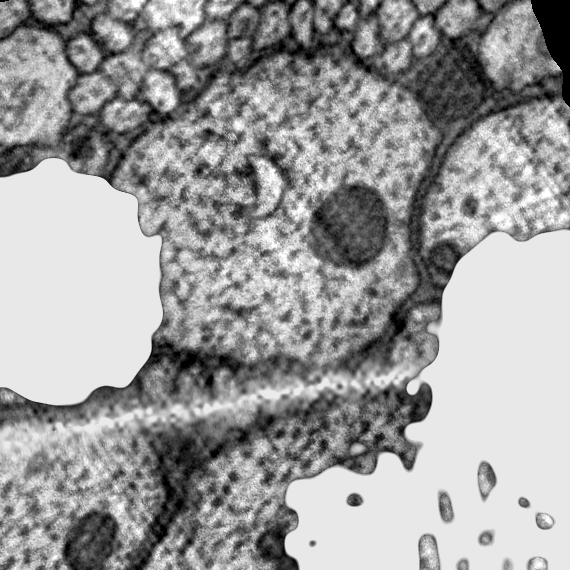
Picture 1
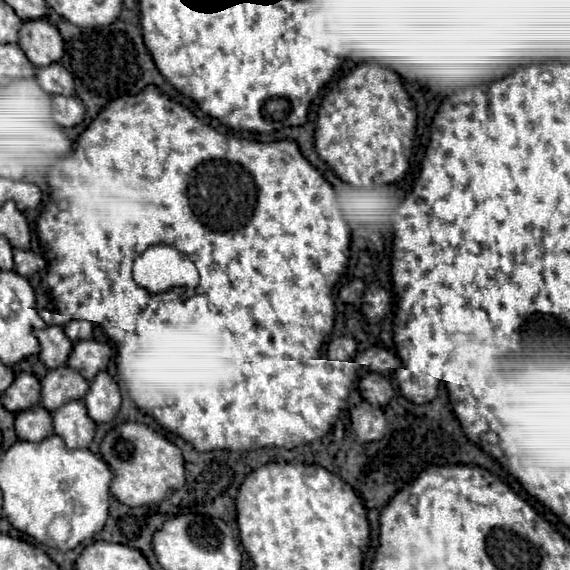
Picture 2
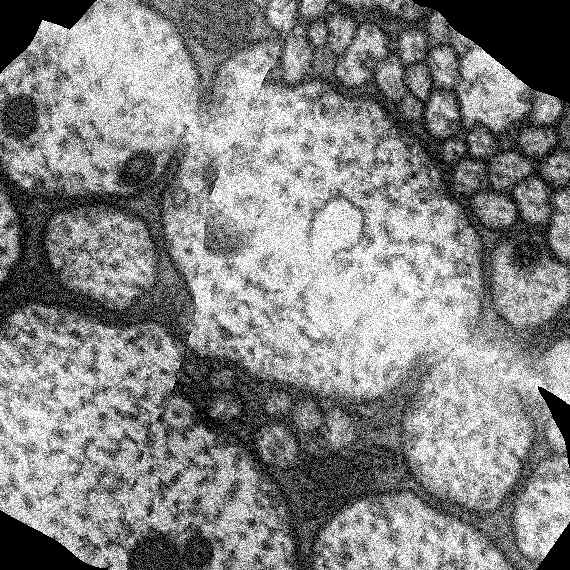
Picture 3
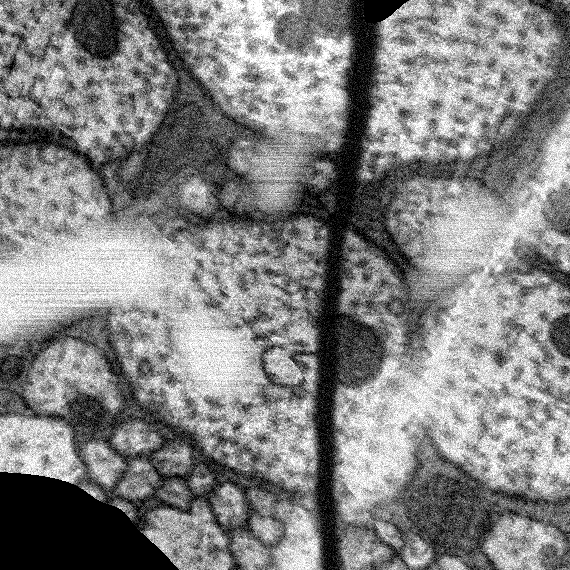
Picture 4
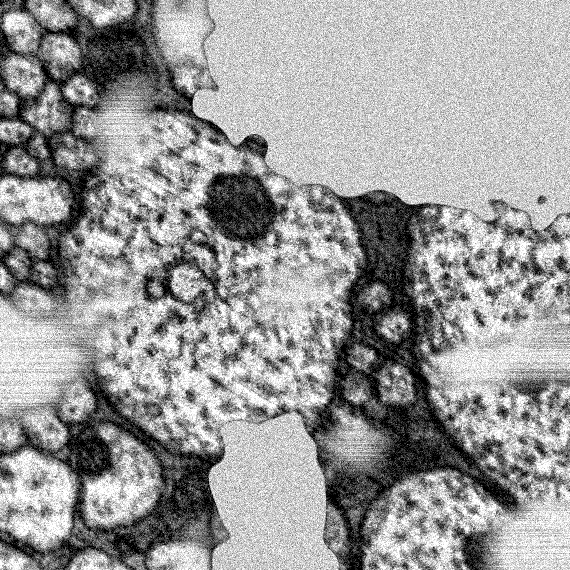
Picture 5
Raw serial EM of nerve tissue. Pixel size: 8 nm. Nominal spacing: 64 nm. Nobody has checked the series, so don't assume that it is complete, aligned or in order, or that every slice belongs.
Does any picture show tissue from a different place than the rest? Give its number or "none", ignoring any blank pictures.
none

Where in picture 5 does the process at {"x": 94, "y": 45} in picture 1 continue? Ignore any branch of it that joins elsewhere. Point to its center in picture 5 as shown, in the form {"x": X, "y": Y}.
{"x": 7, "y": 435}

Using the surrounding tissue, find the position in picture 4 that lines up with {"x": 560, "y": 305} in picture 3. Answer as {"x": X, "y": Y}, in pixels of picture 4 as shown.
{"x": 38, "y": 373}

